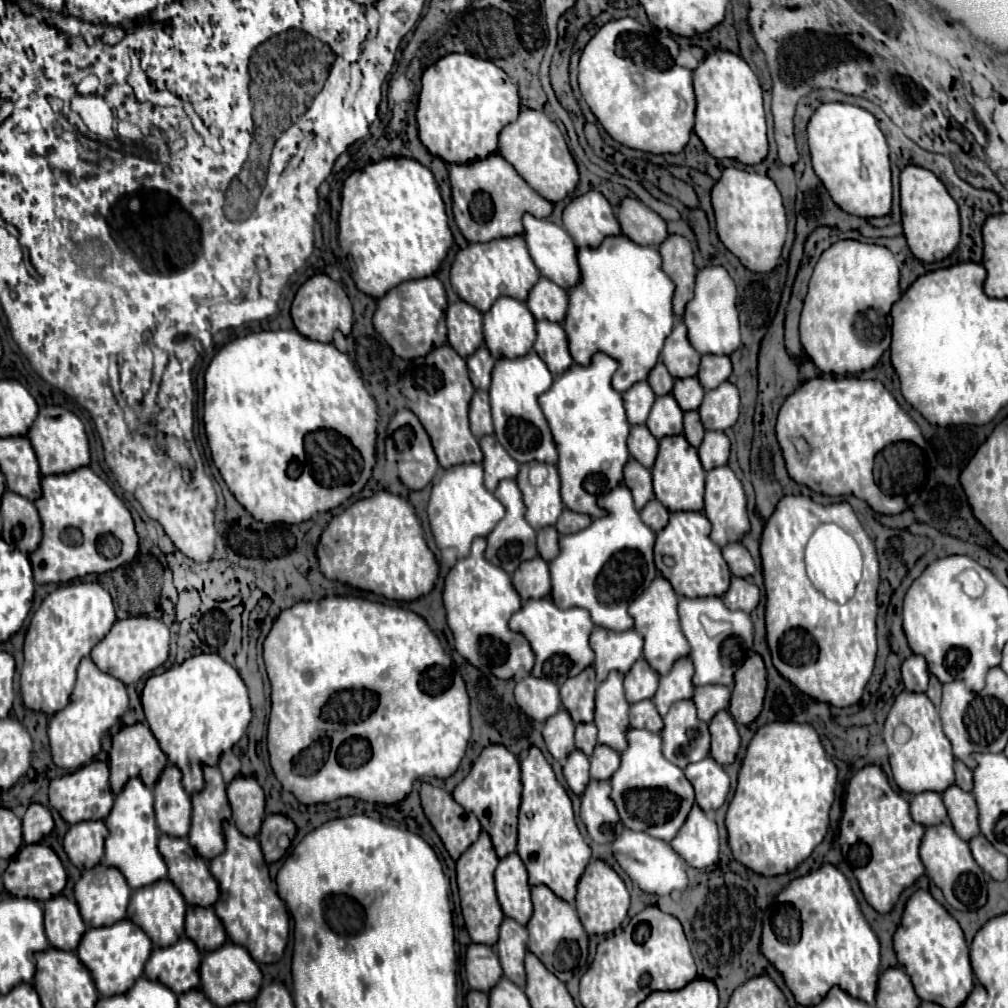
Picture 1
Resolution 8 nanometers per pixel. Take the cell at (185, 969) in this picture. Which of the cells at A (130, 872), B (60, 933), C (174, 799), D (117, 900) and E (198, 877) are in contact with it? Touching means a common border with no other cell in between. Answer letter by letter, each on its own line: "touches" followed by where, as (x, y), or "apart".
A: apart
B: apart
C: apart
D: apart
E: apart

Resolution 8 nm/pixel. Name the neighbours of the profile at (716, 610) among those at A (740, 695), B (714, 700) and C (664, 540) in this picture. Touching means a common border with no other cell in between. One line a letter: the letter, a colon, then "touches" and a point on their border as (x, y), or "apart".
A: touches (738, 669)
B: touches (716, 684)
C: touches (700, 597)

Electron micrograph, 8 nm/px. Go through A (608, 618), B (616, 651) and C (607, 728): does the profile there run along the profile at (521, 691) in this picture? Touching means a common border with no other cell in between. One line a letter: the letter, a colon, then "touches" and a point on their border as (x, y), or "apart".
A: apart
B: apart
C: apart

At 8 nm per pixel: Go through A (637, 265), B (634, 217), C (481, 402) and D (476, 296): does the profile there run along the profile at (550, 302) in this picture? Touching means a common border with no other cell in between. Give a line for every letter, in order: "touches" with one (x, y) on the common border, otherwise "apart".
A: touches (566, 309)
B: apart
C: apart
D: touches (532, 287)

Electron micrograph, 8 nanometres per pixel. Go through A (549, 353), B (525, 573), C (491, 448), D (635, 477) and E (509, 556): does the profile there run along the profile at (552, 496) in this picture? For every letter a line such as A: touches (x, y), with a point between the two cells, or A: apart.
A: apart
B: apart
C: touches (517, 472)
D: apart
E: touches (525, 505)

